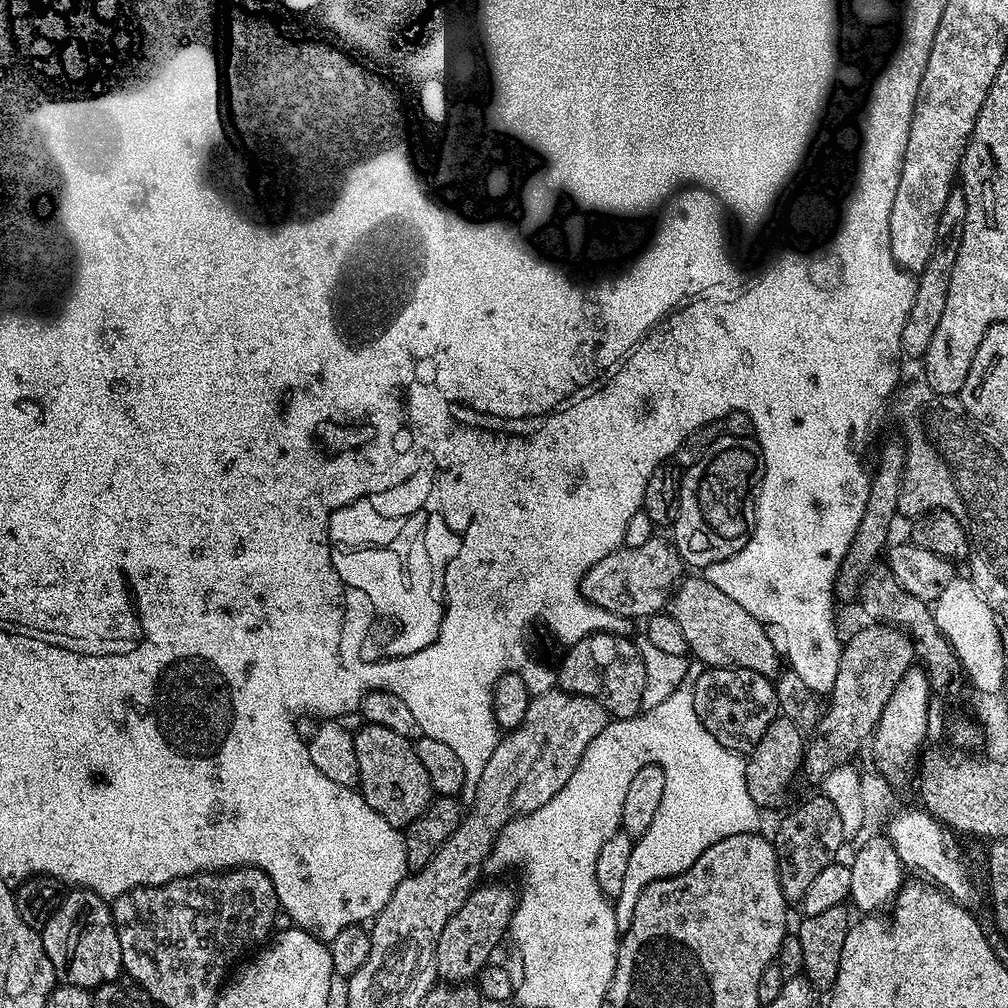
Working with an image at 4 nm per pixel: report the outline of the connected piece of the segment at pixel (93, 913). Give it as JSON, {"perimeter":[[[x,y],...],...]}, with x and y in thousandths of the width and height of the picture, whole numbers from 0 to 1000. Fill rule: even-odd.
{"perimeter":[[[72,880],[68,885],[71,886],[61,892],[58,903],[42,923],[46,950],[50,950],[59,975],[94,982],[105,974],[120,971],[123,964],[117,923],[108,894],[102,889],[87,881]]]}

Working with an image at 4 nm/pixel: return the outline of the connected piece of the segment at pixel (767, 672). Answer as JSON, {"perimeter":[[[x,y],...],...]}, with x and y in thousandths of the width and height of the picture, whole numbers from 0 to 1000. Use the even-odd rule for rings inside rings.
{"perimeter":[[[687,569],[684,575],[676,574],[661,600],[661,606],[669,613],[669,617],[673,617],[677,630],[681,632],[684,648],[699,661],[739,663],[763,673],[775,666],[776,651],[771,636],[769,639],[758,628],[759,620],[747,609],[741,608],[723,590],[712,585],[708,578],[699,575],[697,570]]]}

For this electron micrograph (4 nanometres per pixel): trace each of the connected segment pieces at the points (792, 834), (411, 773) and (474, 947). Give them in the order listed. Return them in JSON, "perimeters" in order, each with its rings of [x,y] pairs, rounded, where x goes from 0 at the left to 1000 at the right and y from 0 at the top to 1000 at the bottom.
{"perimeters":[[[[816,788],[806,790],[795,802],[790,802],[770,821],[768,828],[770,839],[770,854],[776,887],[783,898],[790,899],[795,896],[815,863],[823,859],[830,852],[833,840],[839,837],[836,827],[835,809],[830,801]]],[[[362,717],[361,723],[350,729],[351,744],[355,752],[355,785],[389,821],[402,822],[411,812],[415,812],[425,803],[425,797],[431,792],[427,772],[419,756],[415,756],[410,735],[383,724],[383,720],[371,720]]],[[[479,877],[468,882],[446,915],[438,919],[438,927],[435,927],[433,966],[438,973],[445,976],[471,973],[489,951],[488,943],[505,928],[514,892],[513,882],[504,877]]]]}

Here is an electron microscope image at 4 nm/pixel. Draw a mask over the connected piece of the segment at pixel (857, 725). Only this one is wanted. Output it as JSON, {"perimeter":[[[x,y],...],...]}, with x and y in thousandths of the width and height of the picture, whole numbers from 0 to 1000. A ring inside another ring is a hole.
{"perimeter":[[[876,617],[860,621],[862,623],[847,628],[845,636],[836,640],[827,683],[808,723],[810,731],[801,735],[796,766],[809,776],[815,775],[834,758],[842,757],[846,753],[844,750],[862,737],[891,677],[895,677],[910,654],[907,635],[900,626]]]}

